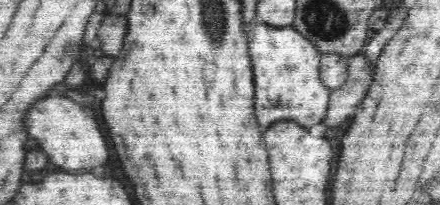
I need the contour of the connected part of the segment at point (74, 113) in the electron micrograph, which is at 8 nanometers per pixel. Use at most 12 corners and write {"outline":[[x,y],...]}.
{"outline":[[65,97],[37,101],[23,119],[61,169],[107,161],[97,121]]}

